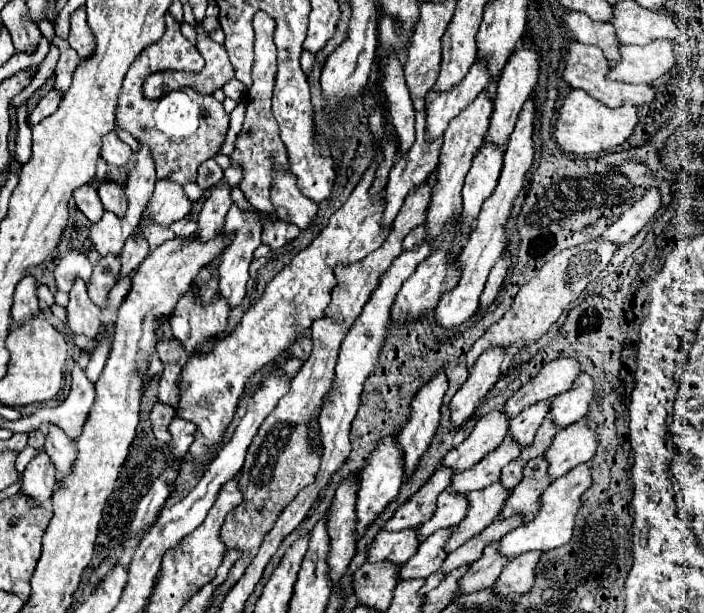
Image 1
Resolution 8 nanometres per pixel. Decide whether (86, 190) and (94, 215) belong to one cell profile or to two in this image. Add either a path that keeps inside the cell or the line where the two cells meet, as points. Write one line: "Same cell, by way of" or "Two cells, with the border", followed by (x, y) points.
Same cell, by way of (95, 203)

